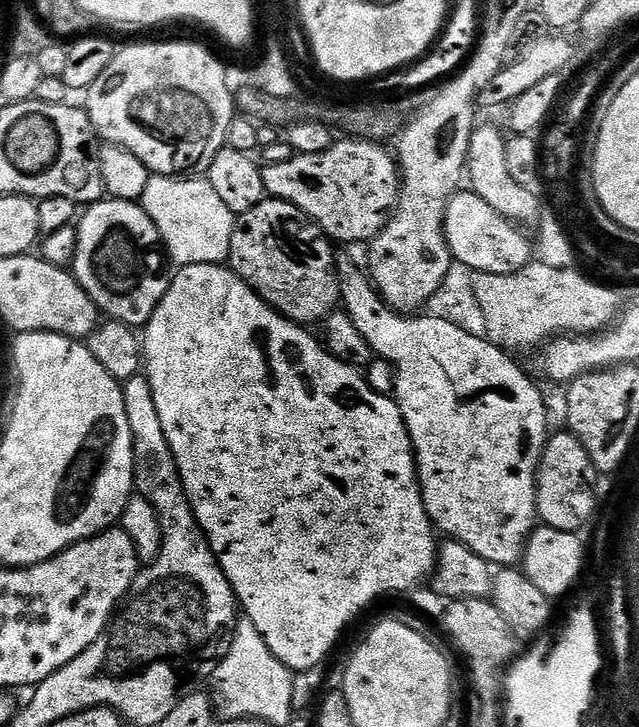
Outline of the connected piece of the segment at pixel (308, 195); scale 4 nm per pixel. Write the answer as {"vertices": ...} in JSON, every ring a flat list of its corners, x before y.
{"vertices":[[347,138,348,140,337,139,332,147,326,152,305,152,303,154,293,155,293,160,280,160,277,164,264,164,262,171,264,173,264,191,273,200,285,200,294,206,298,206,298,210,302,210,308,215,309,220,313,220,320,225,325,236,329,240,340,244,360,244,371,242,376,239,376,235,382,231,388,224,388,217,392,215,397,202,400,200,400,165,397,157,391,151,384,149,385,145,380,142,371,142,363,138]]}

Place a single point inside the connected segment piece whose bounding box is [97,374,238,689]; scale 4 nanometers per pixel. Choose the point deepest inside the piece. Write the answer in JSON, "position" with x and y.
{"position":[183,606]}

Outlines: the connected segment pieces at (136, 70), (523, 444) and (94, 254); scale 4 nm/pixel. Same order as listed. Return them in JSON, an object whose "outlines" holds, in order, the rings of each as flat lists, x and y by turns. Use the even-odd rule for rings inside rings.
{"outlines":[[[132,44,129,48,121,47,116,53,116,57,106,66,106,70,90,87,86,90,88,104,86,111,92,128,95,130,97,137,109,145,124,149,124,151,133,155,134,158,140,159,149,172,158,176,175,176,183,177,191,168,203,169,214,159,215,156,223,150,228,143,228,131,233,120,238,115,236,107,236,97,234,88,228,85,228,72,224,69,224,64,208,48,203,48,200,44]],[[343,254,336,257,336,270,340,278,340,299,343,311,358,326,362,338,372,347,373,353,384,360,389,360,400,373,396,376,396,392,394,399,400,406,408,433,412,439,412,449,416,451,416,475,420,478,420,493,428,511,428,519,445,537,460,541,474,554,488,560,492,566,516,566,523,561,528,549,528,539,538,527,538,473,541,461,544,459,545,448,550,437,550,421,544,405,545,393,511,360,509,353,496,344,492,344,484,336,476,336,460,325,446,322,445,319,432,318,427,314,401,314,392,311,372,283,369,273,363,267,359,268,354,261]],[[105,198,85,212,76,228,78,246,71,271,108,320,117,320,133,330,143,329,170,283,170,264,158,230,143,207,131,200]]]}

